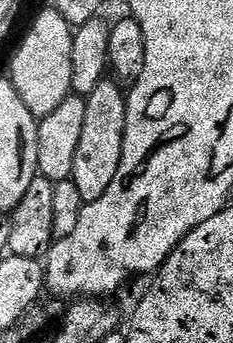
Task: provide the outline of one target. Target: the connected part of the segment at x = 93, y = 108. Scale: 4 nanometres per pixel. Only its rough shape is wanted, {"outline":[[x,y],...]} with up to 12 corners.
{"outline":[[112,79],[86,99],[71,179],[102,199],[122,163],[128,99]]}

